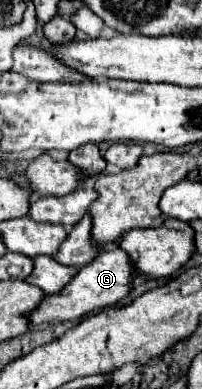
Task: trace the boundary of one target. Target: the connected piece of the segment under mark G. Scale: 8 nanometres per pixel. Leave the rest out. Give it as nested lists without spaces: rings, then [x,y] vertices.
[[[121,248],[101,252],[87,266],[83,266],[59,294],[45,296],[33,312],[25,314],[27,320],[29,320],[29,326],[37,328],[41,324],[49,324],[49,322],[55,322],[55,320],[67,322],[67,320],[83,318],[85,314],[103,310],[107,306],[113,306],[115,302],[119,302],[121,298],[125,298],[129,294],[131,274],[133,274],[133,266],[129,262],[129,256]]]

